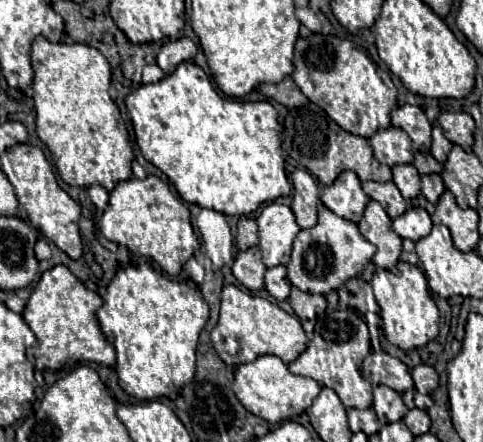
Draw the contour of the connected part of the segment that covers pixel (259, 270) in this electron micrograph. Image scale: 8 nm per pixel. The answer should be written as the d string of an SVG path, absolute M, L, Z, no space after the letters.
M257 246L239 252L233 264L233 276L251 292L257 292L263 288L263 276L265 276L265 264L261 262L261 250Z

